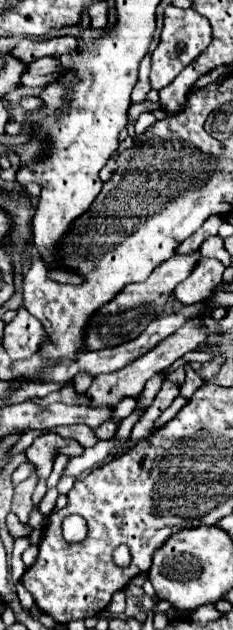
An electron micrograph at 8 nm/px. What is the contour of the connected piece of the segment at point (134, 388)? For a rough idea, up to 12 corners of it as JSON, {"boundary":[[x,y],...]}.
{"boundary":[[203,316],[117,372],[95,376],[89,406],[137,400],[153,374],[205,338]]}

